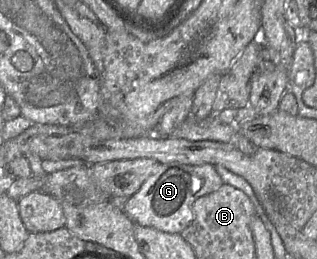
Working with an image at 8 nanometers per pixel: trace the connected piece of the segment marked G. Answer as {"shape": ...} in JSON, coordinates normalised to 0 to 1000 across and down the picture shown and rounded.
{"shape":[[[502,629],[495,656],[401,768],[388,815],[426,865],[527,900],[571,900],[609,849],[615,772],[681,737],[700,710],[703,695],[669,633]]]}

